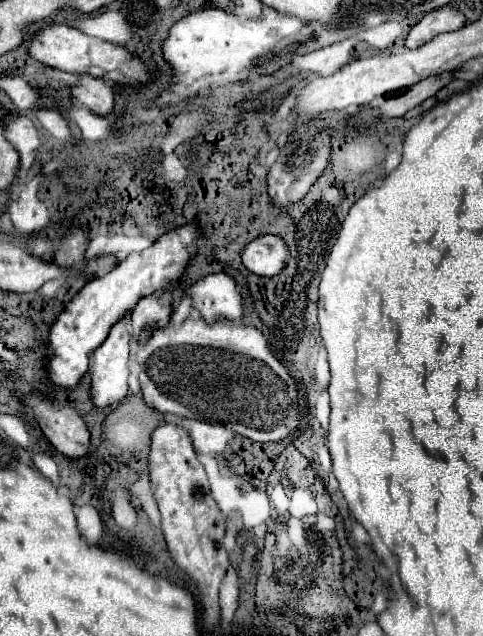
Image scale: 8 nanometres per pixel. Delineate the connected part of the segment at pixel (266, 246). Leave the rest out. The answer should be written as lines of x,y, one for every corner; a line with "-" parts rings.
260,236
252,240
242,252
242,264
258,276
272,278
282,272
288,260
288,244
280,236

